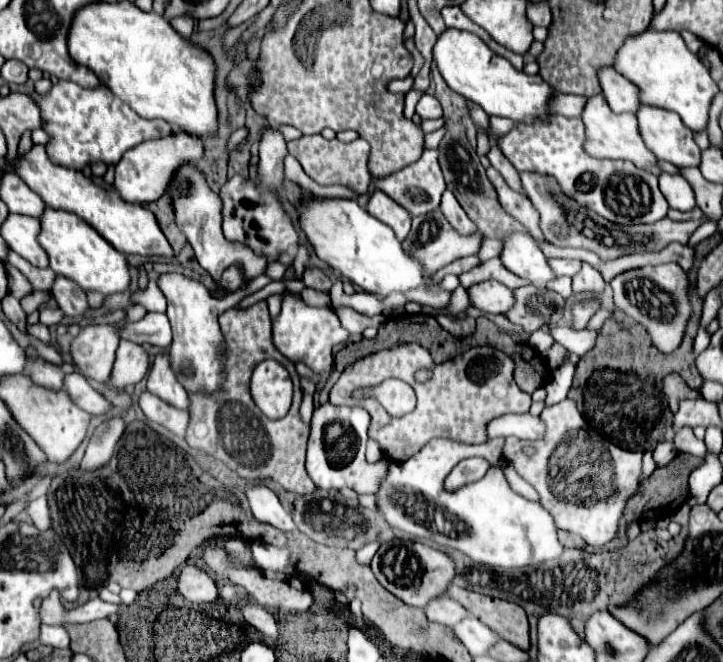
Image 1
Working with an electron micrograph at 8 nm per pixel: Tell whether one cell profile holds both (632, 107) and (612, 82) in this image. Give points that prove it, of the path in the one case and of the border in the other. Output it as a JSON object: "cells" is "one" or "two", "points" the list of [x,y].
{"cells":"one","points":[[625,93]]}

